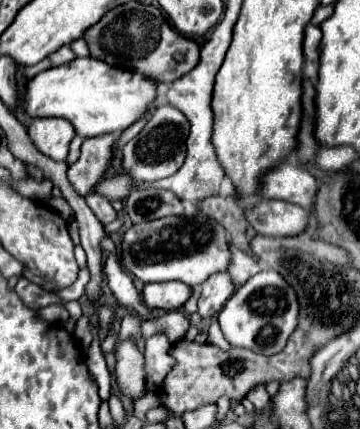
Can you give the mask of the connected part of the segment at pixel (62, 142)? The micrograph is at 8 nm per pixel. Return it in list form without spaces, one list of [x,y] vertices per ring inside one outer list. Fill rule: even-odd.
[[[33,118],[27,132],[39,152],[61,162],[67,158],[69,142],[75,136],[73,126],[65,118]]]

